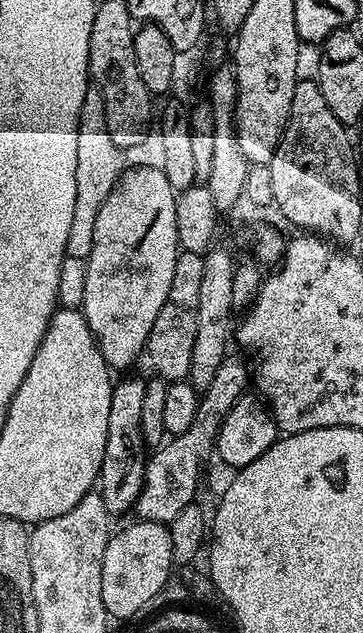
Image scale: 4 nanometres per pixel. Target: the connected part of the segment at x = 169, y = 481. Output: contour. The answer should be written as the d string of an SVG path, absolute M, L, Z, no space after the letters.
M235 354L229 355L218 366L210 386L199 393L198 414L194 414L194 422L190 422L190 430L165 439L155 449L156 453L148 456L148 465L144 468L144 485L142 494L136 499L135 515L142 520L171 524L188 504L197 499L196 487L200 484L200 467L208 455L213 455L216 440L223 420L230 414L231 408L249 391L250 368L243 364Z

